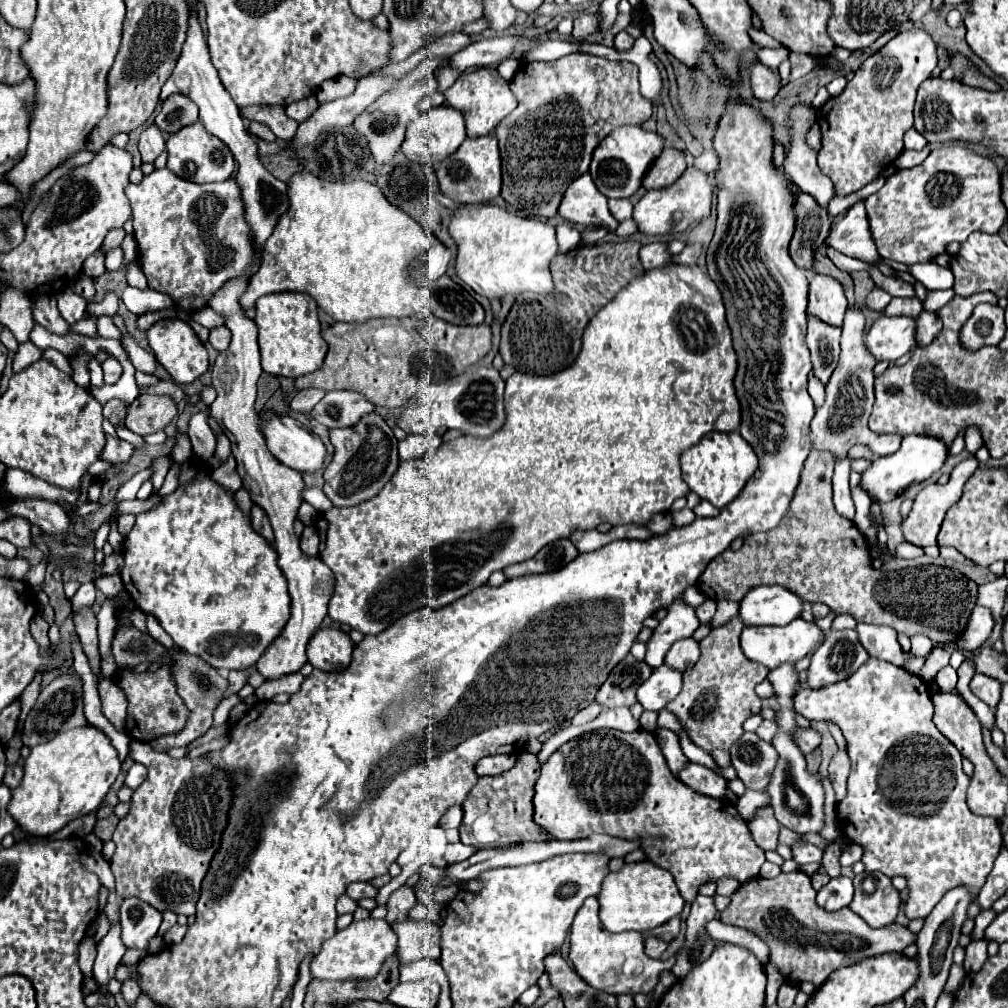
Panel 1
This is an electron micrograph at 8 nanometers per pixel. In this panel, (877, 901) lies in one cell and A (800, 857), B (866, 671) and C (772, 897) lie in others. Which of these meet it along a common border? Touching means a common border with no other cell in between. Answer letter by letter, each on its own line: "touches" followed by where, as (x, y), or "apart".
A: apart
B: touches (879, 871)
C: touches (865, 921)

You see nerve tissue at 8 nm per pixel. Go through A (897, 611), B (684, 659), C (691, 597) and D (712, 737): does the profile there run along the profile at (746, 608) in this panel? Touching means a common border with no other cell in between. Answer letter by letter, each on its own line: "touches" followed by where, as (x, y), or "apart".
A: touches (773, 585)
B: apart
C: apart
D: touches (741, 620)

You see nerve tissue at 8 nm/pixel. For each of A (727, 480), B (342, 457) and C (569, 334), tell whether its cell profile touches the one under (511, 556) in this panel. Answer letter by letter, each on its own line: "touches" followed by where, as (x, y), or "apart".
A: touches (693, 445)
B: touches (375, 495)
C: touches (582, 335)

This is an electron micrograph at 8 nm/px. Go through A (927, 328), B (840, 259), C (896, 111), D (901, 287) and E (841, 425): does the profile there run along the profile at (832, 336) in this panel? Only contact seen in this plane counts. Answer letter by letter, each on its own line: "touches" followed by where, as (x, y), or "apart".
A: apart
B: apart
C: apart
D: apart
E: touches (839, 356)

